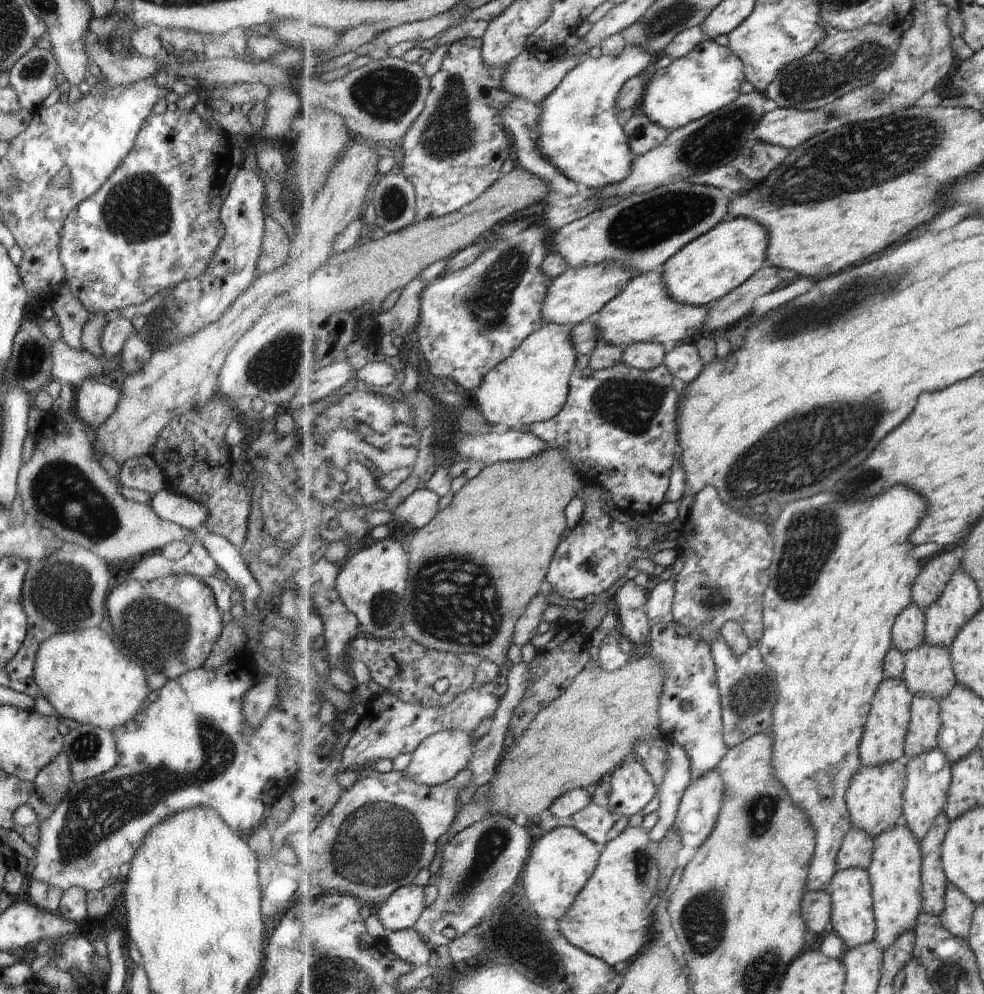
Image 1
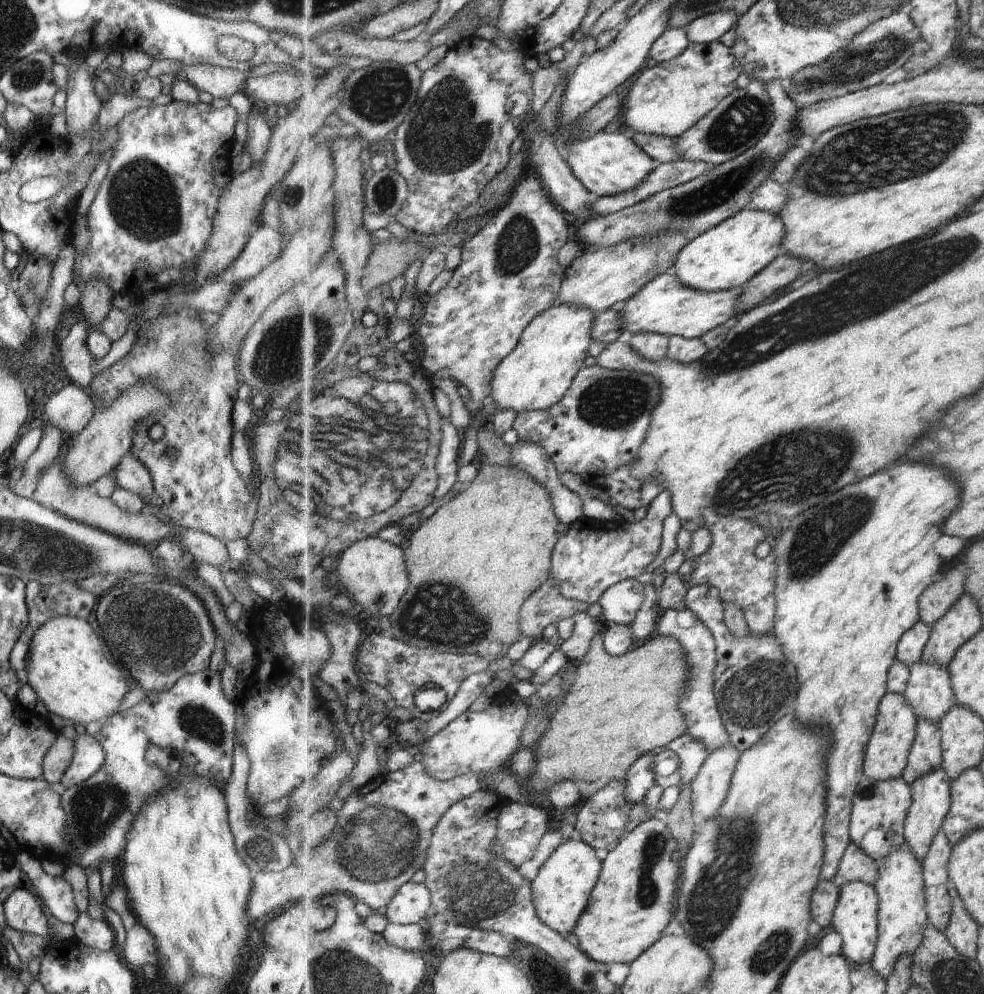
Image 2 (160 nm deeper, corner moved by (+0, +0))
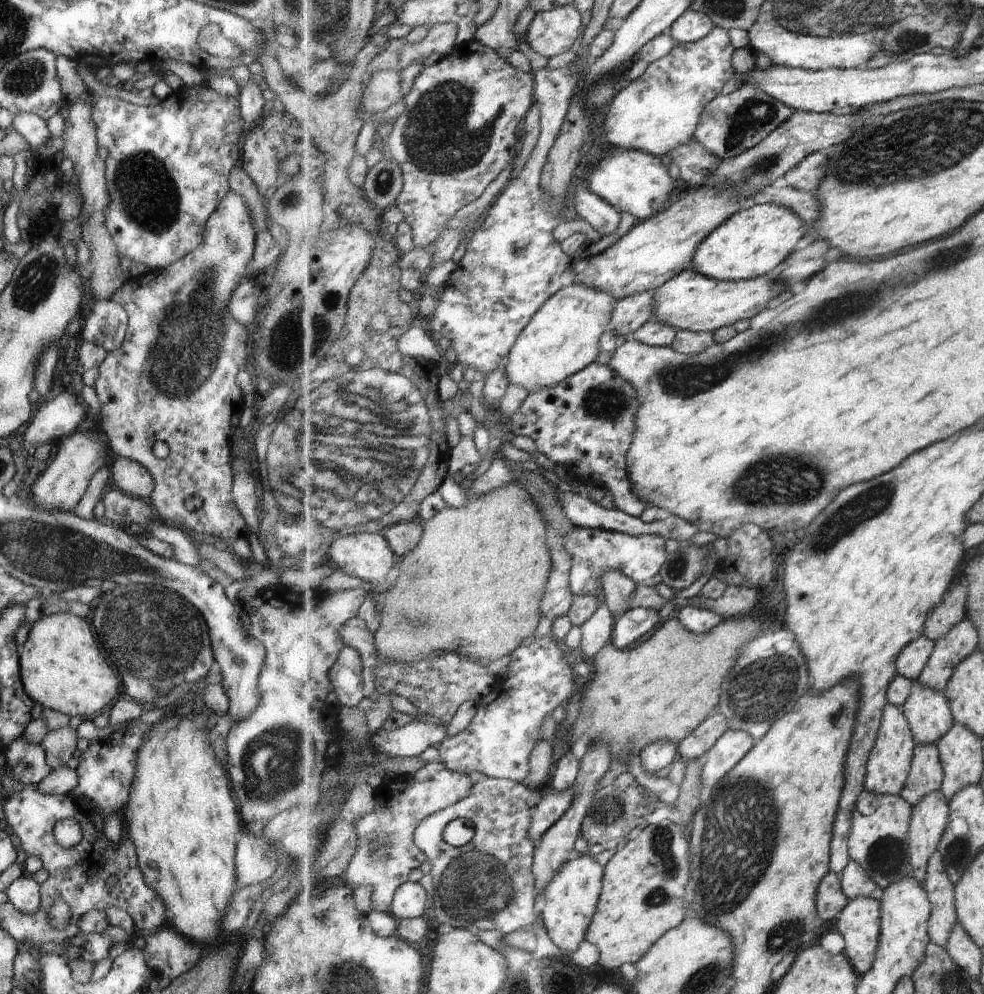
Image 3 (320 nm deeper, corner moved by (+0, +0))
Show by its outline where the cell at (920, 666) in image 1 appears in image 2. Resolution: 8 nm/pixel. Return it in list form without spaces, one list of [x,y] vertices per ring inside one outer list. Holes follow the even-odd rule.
[[[921,662],[910,668],[910,681],[904,695],[919,719],[936,723],[958,702],[948,668]]]

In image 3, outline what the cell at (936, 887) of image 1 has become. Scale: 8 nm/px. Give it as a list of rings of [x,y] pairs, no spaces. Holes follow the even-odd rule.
[[[938,850],[929,861],[924,889],[932,902],[929,936],[937,946],[946,948],[958,923],[958,912],[955,885],[945,870],[942,854]]]

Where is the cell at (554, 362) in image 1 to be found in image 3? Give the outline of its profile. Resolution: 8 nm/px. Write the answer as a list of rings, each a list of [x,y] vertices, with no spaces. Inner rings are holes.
[[[572,282],[559,289],[540,308],[508,354],[505,372],[509,383],[524,386],[533,394],[541,387],[554,387],[567,377],[593,364],[599,356],[599,338],[611,328],[616,296],[607,291]]]

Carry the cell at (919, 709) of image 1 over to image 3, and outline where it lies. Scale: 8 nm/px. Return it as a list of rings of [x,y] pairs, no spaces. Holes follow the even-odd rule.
[[[917,745],[912,772],[900,794],[912,807],[919,805],[928,794],[941,791],[944,784],[944,766],[935,745]]]

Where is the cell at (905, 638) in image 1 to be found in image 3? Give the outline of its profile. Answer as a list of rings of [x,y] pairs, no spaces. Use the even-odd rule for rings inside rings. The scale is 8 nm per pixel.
[[[925,635],[913,641],[897,659],[898,674],[917,682],[923,669],[927,666],[932,652],[935,650],[934,646],[935,643]]]

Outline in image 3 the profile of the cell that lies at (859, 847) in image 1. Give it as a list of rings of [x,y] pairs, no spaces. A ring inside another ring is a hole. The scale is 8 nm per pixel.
[[[851,859],[841,878],[843,892],[851,901],[857,897],[871,897],[879,902],[882,901],[884,888],[873,882],[861,863],[855,859]]]

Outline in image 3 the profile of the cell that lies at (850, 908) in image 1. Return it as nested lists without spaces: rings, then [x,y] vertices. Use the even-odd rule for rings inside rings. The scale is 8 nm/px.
[[[857,897],[838,914],[836,927],[845,937],[845,954],[852,958],[860,976],[867,974],[876,961],[880,945],[882,904],[871,897]]]

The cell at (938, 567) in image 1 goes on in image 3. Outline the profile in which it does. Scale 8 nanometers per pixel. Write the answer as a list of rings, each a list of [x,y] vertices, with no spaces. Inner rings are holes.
[[[964,582],[948,589],[944,601],[928,618],[924,635],[936,643],[967,618],[968,594]]]

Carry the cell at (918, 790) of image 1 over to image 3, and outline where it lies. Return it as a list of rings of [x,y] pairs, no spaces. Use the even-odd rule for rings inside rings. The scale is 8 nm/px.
[[[935,791],[912,809],[909,844],[914,873],[911,876],[924,887],[929,861],[937,852],[945,831],[948,831],[950,802],[941,791]]]

